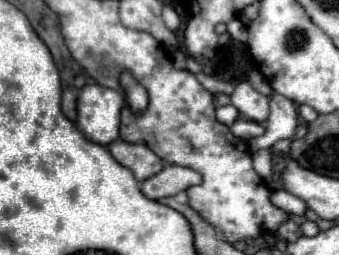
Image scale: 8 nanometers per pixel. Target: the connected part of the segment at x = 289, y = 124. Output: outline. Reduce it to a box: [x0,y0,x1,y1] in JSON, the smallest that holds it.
[249,93,297,153]

